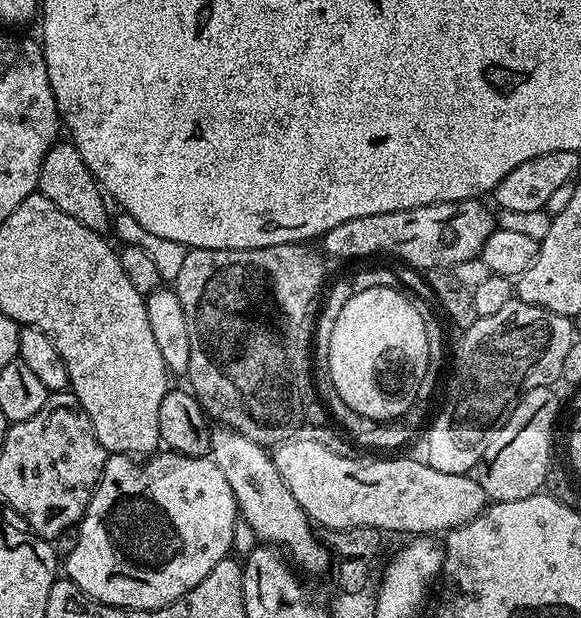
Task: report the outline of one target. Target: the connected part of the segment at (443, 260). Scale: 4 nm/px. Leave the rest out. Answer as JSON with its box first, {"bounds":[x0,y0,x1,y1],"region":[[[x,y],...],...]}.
{"bounds":[321,198,497,272],"region":[[[470,198],[464,202],[442,202],[416,210],[385,212],[377,216],[361,216],[358,220],[345,220],[345,224],[337,224],[337,228],[329,228],[329,232],[323,235],[321,250],[328,259],[371,258],[374,254],[392,254],[416,266],[420,272],[453,268],[465,260],[480,257],[485,240],[489,240],[497,228],[496,215],[490,214],[483,204]]]}

